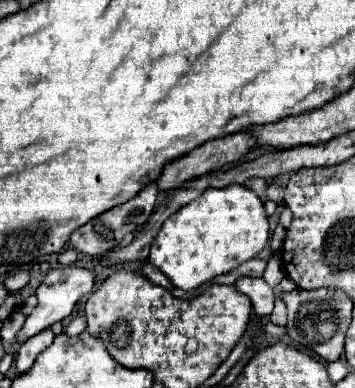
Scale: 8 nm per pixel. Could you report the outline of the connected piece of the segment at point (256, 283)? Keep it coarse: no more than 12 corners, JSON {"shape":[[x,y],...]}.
{"shape":[[241,278],[237,290],[247,294],[257,316],[269,316],[275,290],[263,278]]}

